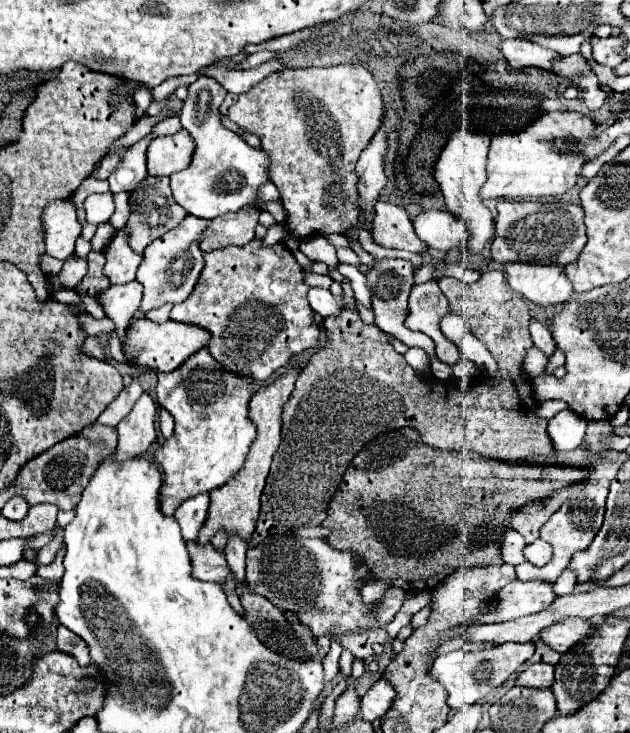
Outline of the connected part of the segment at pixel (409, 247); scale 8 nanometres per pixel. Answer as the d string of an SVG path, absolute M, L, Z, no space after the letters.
M388 201L376 203L376 219L374 219L372 237L382 247L406 249L406 251L414 251L414 253L426 251L424 243L414 233L408 211L398 205L392 205Z

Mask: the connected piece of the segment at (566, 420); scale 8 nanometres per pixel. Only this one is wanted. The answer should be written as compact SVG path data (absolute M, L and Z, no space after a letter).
M560 411L548 421L548 433L558 451L578 449L584 441L586 419L574 411Z

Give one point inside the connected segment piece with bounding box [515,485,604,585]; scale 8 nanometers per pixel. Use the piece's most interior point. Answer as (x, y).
(572, 527)

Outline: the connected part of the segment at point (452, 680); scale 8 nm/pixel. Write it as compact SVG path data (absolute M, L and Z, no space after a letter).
M532 641L528 643L502 643L492 649L478 649L478 651L468 651L468 649L458 649L450 651L444 655L438 655L430 675L444 685L448 691L448 705L450 707L468 707L474 705L476 701L486 699L490 691L500 687L526 659L530 659L534 653Z

